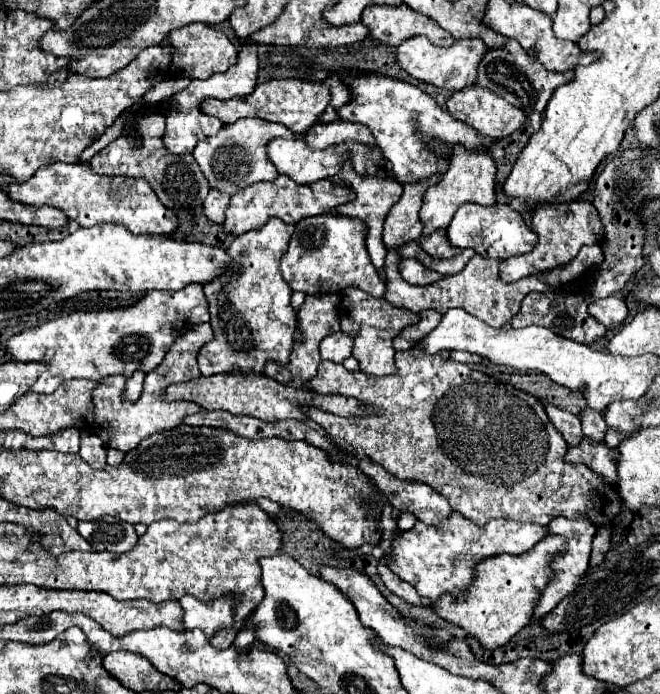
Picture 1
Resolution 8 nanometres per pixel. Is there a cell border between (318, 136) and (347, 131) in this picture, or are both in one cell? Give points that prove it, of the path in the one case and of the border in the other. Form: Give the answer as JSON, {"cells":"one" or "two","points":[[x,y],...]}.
{"cells":"one","points":[[333,129]]}

